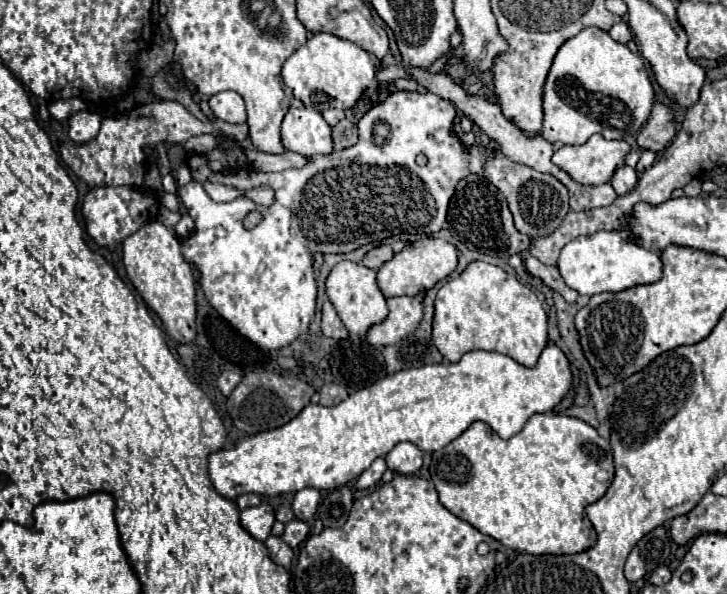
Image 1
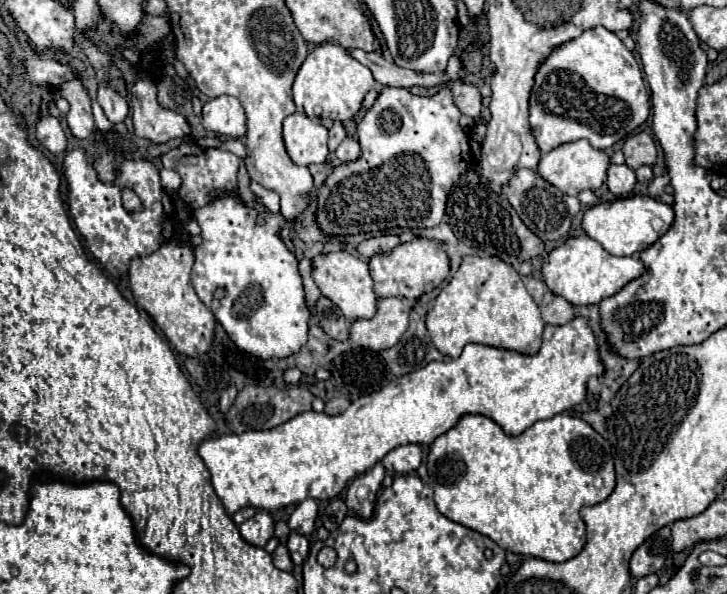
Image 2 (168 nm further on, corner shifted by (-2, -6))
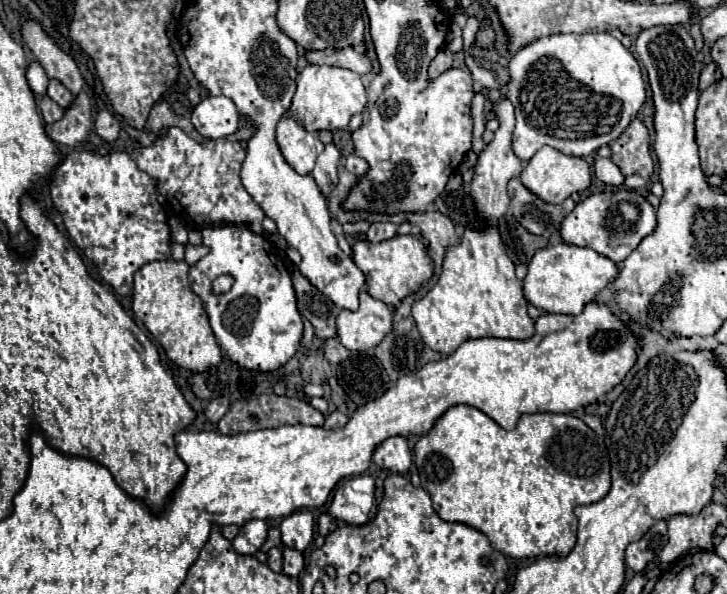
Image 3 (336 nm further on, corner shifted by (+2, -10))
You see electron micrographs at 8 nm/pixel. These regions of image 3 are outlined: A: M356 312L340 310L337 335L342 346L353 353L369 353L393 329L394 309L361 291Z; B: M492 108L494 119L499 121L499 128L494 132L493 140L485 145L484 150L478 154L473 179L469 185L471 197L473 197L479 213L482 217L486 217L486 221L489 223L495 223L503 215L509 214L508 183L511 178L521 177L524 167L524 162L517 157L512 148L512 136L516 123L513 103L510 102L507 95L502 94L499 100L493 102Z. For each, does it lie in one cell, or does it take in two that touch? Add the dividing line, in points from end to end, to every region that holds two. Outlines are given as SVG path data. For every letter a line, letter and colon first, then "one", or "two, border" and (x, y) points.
A: one
B: one

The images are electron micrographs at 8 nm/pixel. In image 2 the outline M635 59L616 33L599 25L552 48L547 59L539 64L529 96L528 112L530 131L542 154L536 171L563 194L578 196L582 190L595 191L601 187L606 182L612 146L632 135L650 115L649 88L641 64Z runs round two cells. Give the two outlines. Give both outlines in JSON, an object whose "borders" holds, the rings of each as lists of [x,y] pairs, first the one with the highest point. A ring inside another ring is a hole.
{"borders":[[[[601,25],[583,32],[581,36],[574,38],[574,40],[569,40],[564,44],[560,44],[559,47],[552,48],[547,59],[543,59],[537,68],[537,72],[535,72],[535,79],[529,96],[528,122],[531,134],[535,137],[535,144],[539,147],[540,154],[546,154],[561,144],[576,142],[581,139],[587,140],[591,144],[591,147],[596,150],[609,152],[612,146],[617,144],[619,140],[627,139],[637,127],[643,125],[651,113],[650,93],[641,69],[641,64],[635,59],[633,52],[625,47],[621,39],[616,36],[616,33],[607,30],[607,28]]],[[[587,140],[565,143],[557,148],[542,154],[536,171],[548,184],[559,188],[563,194],[578,196],[582,190],[595,191],[601,187],[607,178],[607,170],[610,166],[610,154],[604,150],[596,150]]]]}

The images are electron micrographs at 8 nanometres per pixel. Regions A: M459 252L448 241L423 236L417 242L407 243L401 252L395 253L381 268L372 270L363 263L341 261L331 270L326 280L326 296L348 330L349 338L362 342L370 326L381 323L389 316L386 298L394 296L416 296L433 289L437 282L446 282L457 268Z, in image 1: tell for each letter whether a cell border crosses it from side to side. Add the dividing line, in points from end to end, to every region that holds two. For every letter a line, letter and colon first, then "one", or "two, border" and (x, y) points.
A: two, border (376, 271), (376, 282), (380, 291), (386, 297)

